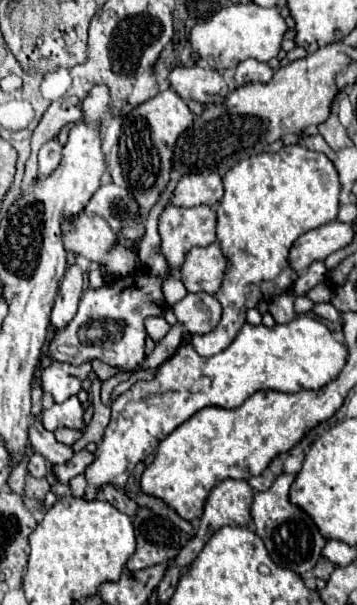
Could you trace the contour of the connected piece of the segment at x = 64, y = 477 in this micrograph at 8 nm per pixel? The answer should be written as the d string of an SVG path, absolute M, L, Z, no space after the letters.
M79 450L79 452L75 452L75 454L71 456L71 460L67 460L63 466L53 466L51 470L53 470L53 474L57 476L57 480L69 482L69 480L75 478L77 474L85 472L85 468L93 462L93 458L95 458L95 454L91 454L91 452L87 452L87 450Z

